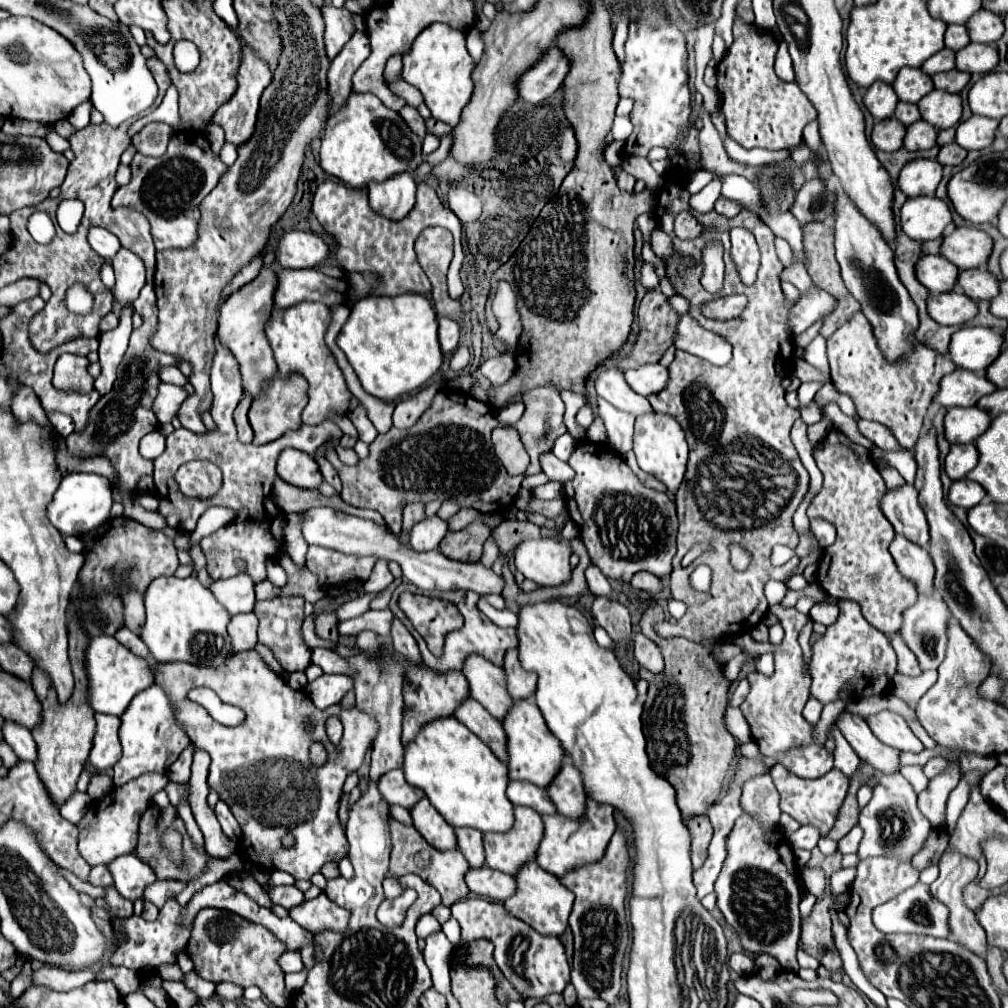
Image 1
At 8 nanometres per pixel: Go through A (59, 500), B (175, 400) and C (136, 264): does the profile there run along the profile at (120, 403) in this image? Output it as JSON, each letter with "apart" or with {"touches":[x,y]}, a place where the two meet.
{"A":{"touches":[112,494]},"B":{"touches":[153,404]},"C":{"touches":[138,295]}}

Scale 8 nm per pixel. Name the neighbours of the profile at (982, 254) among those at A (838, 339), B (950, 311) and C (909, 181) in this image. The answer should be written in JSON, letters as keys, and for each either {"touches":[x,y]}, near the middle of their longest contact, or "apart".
{"A":"apart","B":"apart","C":"apart"}

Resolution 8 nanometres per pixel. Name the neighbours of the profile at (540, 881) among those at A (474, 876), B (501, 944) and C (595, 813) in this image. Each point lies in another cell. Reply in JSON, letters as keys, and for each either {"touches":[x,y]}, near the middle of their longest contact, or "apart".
{"A":{"touches":[515,890]},"B":{"touches":[526,923]},"C":{"touches":[545,870]}}

